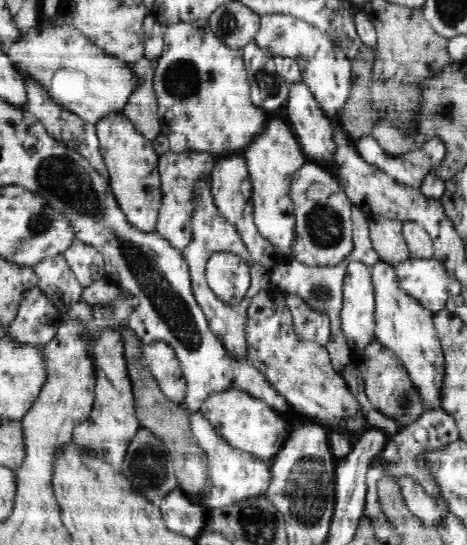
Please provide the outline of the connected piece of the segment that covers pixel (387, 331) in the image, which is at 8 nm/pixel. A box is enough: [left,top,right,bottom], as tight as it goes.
[370,259,446,411]

